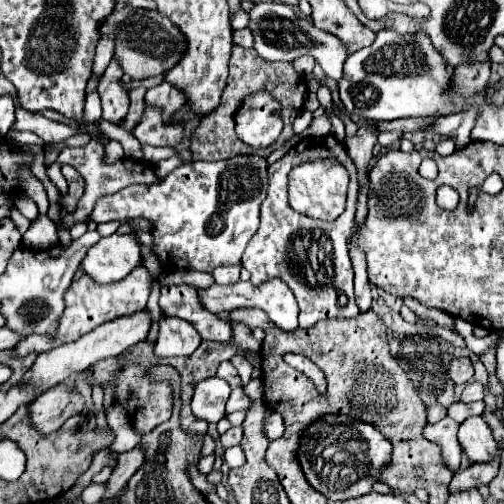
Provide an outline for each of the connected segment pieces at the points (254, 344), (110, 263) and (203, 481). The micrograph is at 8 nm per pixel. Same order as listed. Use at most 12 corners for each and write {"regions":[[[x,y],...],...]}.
{"regions":[[[234,322],[234,340],[238,348],[260,348],[252,330]],[[136,232],[102,238],[82,260],[98,284],[142,262]],[[196,466],[188,472],[202,494],[216,494],[216,486],[208,478],[200,476]]]}

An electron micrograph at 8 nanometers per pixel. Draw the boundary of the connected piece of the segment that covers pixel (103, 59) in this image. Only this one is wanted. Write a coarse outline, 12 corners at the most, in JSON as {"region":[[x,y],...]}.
{"region":[[112,36],[96,46],[92,78],[100,78],[112,60]]}

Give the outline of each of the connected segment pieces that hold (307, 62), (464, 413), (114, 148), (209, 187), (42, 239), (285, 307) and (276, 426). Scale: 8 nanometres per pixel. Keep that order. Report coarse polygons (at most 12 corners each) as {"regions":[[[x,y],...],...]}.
{"regions":[[[312,56],[296,58],[294,70],[300,76],[310,76],[316,64]],[[454,402],[448,416],[458,424],[484,412],[484,402]],[[110,140],[106,144],[106,160],[114,162],[124,156],[120,142]],[[268,160],[186,162],[98,200],[94,222],[146,218],[166,266],[240,264]],[[38,216],[22,244],[32,250],[48,250],[58,244],[56,224]],[[282,278],[212,284],[210,312],[262,308],[284,332],[298,328],[298,304]],[[274,412],[266,414],[268,436],[284,434],[282,418]]]}

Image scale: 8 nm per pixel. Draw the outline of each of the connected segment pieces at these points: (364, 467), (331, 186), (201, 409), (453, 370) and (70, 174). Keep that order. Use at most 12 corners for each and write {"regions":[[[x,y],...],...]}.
{"regions":[[[324,416],[298,460],[334,502],[370,494],[392,444],[374,426]],[[336,160],[290,172],[290,206],[334,220],[344,210],[348,172]],[[210,376],[194,388],[192,412],[206,422],[224,418],[230,386]],[[454,358],[448,376],[454,384],[472,378],[474,368],[468,358]],[[61,165],[68,182],[66,198],[60,206],[72,212],[84,194],[86,182],[74,166]]]}

